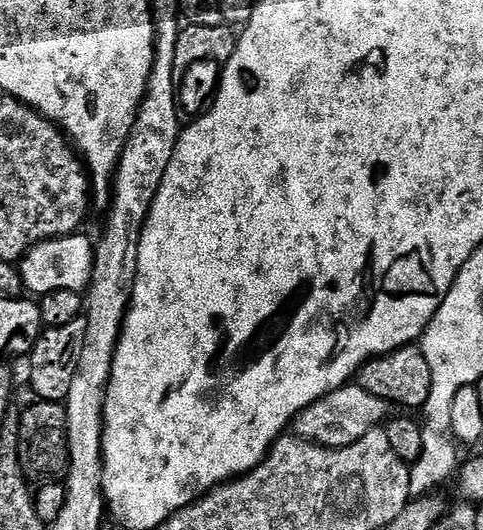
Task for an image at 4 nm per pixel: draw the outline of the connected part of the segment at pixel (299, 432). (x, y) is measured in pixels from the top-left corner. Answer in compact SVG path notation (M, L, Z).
M346 384L299 412L291 423L291 430L296 437L313 442L316 446L350 446L355 444L355 440L367 436L369 430L380 427L390 414L389 403L379 400L379 396L371 396L356 384Z

